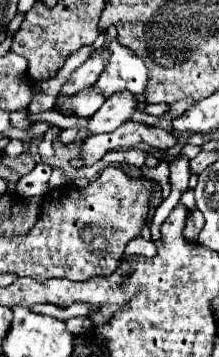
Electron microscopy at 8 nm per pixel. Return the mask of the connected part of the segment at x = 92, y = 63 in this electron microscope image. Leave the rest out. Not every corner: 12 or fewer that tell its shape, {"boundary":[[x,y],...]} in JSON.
{"boundary":[[104,48],[96,50],[70,80],[64,94],[74,94],[94,84],[104,70]]}

